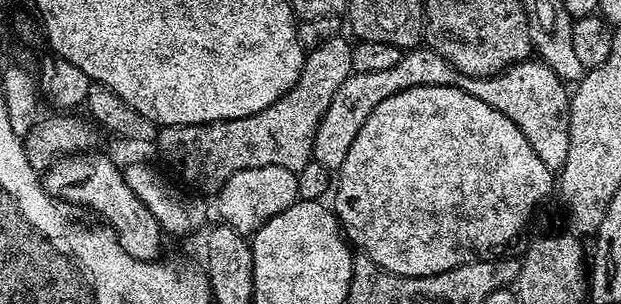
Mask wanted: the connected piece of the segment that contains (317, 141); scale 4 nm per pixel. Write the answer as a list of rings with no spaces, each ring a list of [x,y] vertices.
[[[427,47],[407,50],[398,59],[398,63],[394,63],[394,67],[389,67],[386,71],[353,73],[351,77],[348,77],[346,83],[342,83],[342,87],[338,87],[330,107],[326,107],[326,115],[322,115],[322,123],[318,123],[318,131],[314,135],[312,160],[322,163],[322,167],[327,169],[340,170],[343,161],[346,160],[346,151],[350,151],[350,143],[354,143],[354,135],[358,135],[358,131],[362,131],[362,123],[366,123],[366,119],[370,119],[370,111],[374,111],[374,107],[378,107],[378,103],[382,103],[382,99],[390,99],[390,95],[394,95],[398,91],[406,91],[410,87],[434,87],[435,85],[453,85],[474,95],[474,99],[482,99],[482,103],[502,111],[502,115],[506,115],[506,119],[510,119],[510,123],[514,123],[518,127],[518,131],[522,131],[522,135],[526,135],[526,139],[530,143],[530,147],[534,147],[538,159],[542,159],[542,163],[546,163],[549,169],[559,170],[560,166],[566,163],[566,151],[570,151],[570,107],[568,106],[570,89],[563,77],[559,77],[546,62],[529,59],[519,61],[516,65],[503,69],[500,73],[495,73],[493,77],[467,77],[465,73],[458,72],[446,59],[442,59],[442,55],[438,55]]]

